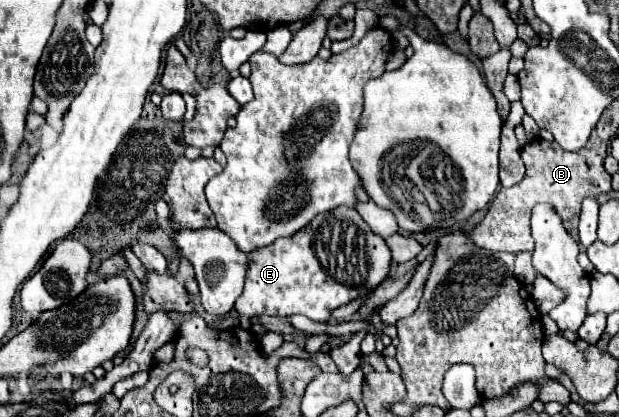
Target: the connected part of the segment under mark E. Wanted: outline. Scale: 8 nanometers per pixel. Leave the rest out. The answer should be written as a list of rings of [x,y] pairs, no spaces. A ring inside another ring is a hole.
[[[337,207],[335,211],[327,211],[327,213],[323,213],[323,215],[317,215],[307,227],[303,227],[303,231],[297,231],[297,233],[291,235],[291,237],[275,239],[275,243],[271,243],[271,245],[267,245],[267,247],[261,247],[261,249],[253,249],[253,251],[249,253],[249,265],[247,265],[247,275],[245,275],[245,287],[243,287],[241,297],[239,297],[237,303],[235,303],[235,309],[237,309],[237,313],[239,313],[239,323],[247,329],[249,319],[255,317],[255,315],[281,315],[281,317],[285,317],[285,315],[295,315],[295,313],[301,313],[301,315],[305,315],[305,317],[309,317],[309,319],[313,319],[313,321],[327,321],[333,309],[337,309],[337,307],[341,307],[341,305],[347,305],[347,303],[351,303],[353,299],[363,297],[369,289],[377,287],[377,285],[389,275],[389,265],[391,265],[391,251],[389,251],[385,239],[379,237],[377,233],[373,233],[373,231],[369,229],[369,225],[361,219],[361,215],[359,215],[355,209],[351,209],[351,207]]]

